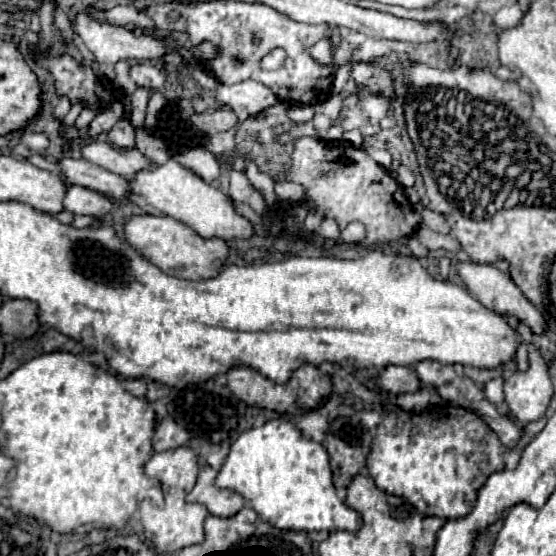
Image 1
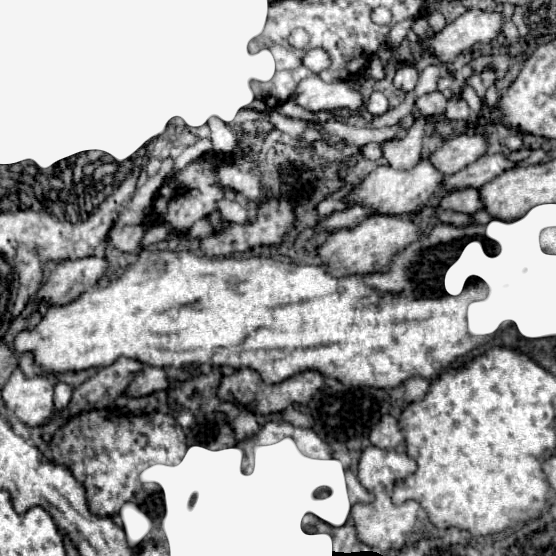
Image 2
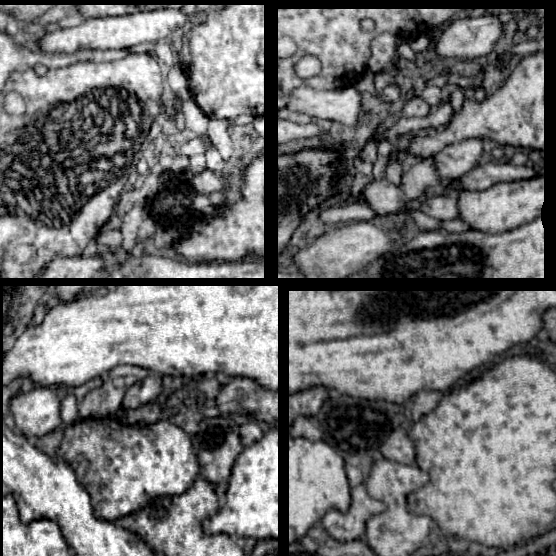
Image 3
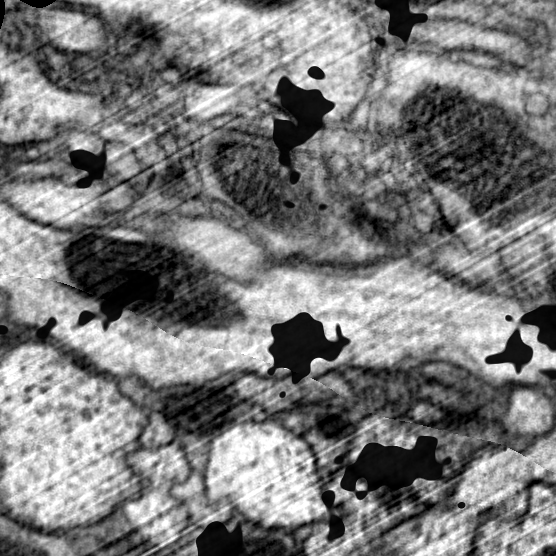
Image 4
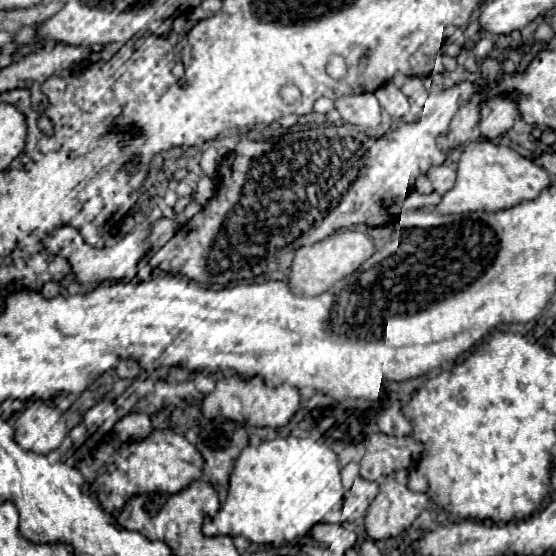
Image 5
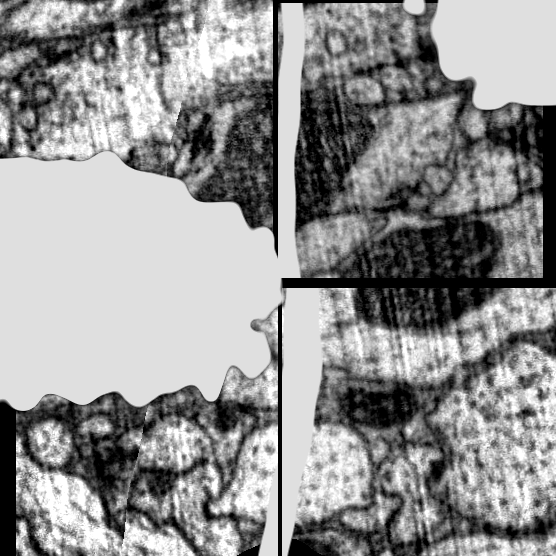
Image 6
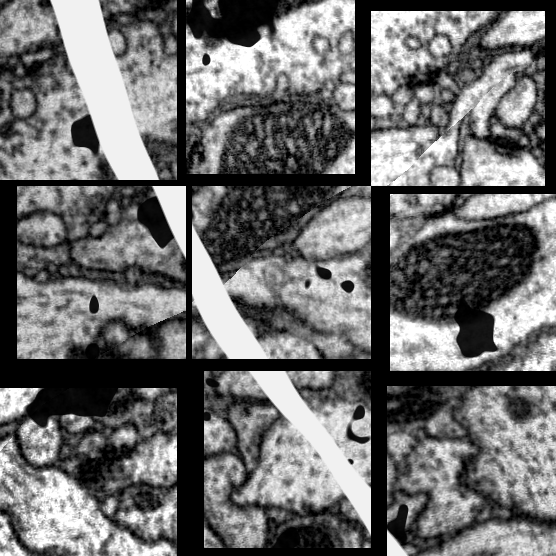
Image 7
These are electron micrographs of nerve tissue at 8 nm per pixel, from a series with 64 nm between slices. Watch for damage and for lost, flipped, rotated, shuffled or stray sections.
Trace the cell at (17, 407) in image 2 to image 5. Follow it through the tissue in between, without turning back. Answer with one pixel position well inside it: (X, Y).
(40, 429)

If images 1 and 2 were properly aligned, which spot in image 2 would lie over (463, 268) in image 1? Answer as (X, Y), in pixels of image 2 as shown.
(92, 268)

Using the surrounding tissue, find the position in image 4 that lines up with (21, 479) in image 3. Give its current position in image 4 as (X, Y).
(526, 469)

